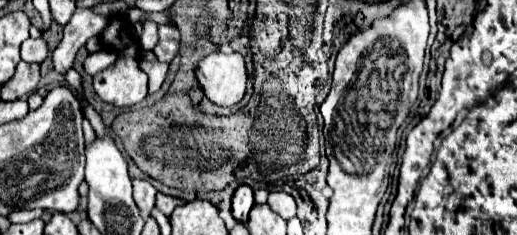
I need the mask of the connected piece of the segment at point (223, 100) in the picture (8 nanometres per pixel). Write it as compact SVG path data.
M214 52L196 66L196 78L206 94L218 106L234 106L246 92L244 56L236 52Z

